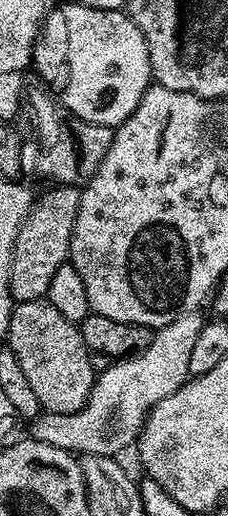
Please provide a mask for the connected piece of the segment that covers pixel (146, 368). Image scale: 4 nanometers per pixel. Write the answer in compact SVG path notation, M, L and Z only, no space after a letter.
M189 310L187 314L176 316L176 320L172 320L167 326L157 327L153 331L148 348L144 348L139 354L131 354L129 358L120 358L109 363L110 366L106 371L99 373L94 379L94 387L88 396L88 400L84 404L84 408L80 412L72 412L71 414L51 414L49 412L39 413L38 417L29 419L28 434L29 437L40 440L44 444L52 444L52 448L64 448L70 451L75 456L85 456L87 454L95 454L96 456L118 456L121 455L121 450L126 450L135 445L138 441L139 434L142 433L142 426L146 423L146 418L152 412L152 408L156 404L160 404L160 400L164 400L164 396L172 396L172 392L176 392L183 384L191 377L190 369L188 368L188 359L192 356L192 347L195 346L196 340L200 337L200 332L204 325L204 318L201 318L201 313L198 310Z

